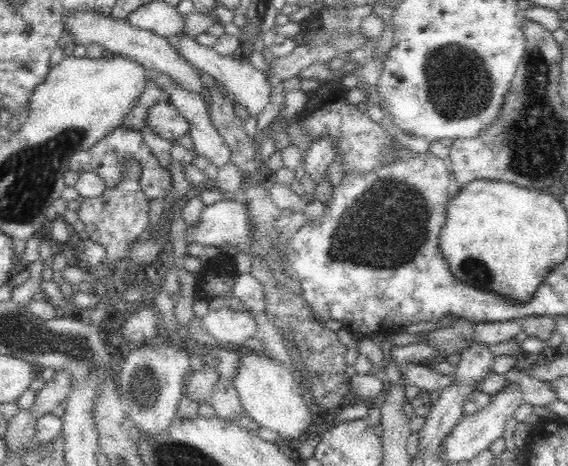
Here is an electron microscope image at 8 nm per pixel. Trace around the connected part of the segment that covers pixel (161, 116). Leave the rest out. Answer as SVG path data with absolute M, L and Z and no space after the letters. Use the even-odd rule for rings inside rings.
M162 95L160 100L148 109L146 123L159 137L171 143L177 142L189 131L189 122L173 104L167 102L165 95Z

